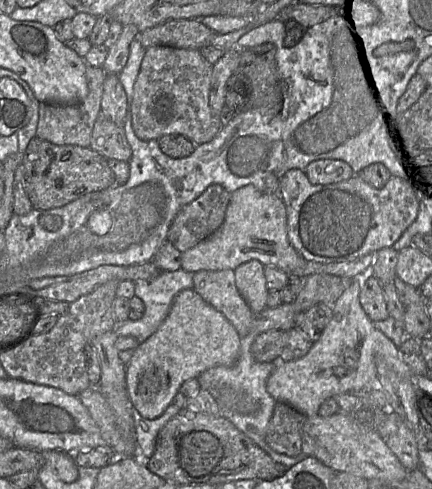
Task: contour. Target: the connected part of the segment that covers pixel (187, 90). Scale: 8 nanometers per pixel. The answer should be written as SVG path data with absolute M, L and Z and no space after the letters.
M168 45L146 48L134 84L131 104L132 127L137 137L149 141L158 140L168 134L182 134L196 145L212 140L222 128L219 115L212 111L209 103L213 65L201 55L199 50Z

